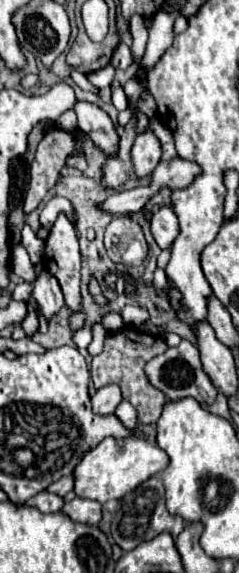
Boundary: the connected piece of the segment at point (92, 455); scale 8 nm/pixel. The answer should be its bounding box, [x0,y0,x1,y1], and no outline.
[73,438,167,502]

